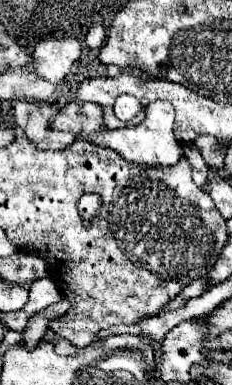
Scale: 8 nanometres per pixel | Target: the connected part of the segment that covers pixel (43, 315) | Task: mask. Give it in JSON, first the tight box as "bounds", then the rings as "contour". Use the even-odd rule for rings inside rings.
{"bounds":[22,299,70,349],"contour":[[[62,299],[62,301],[58,301],[58,303],[54,303],[54,305],[50,305],[50,307],[46,307],[44,311],[38,311],[36,315],[32,315],[32,319],[26,323],[26,329],[22,331],[22,335],[24,335],[24,339],[22,339],[22,343],[24,343],[24,347],[28,349],[34,349],[38,343],[40,343],[40,339],[46,335],[46,331],[48,331],[48,323],[52,321],[52,319],[58,319],[62,313],[66,313],[70,309],[70,301],[66,301],[66,299]]]}

